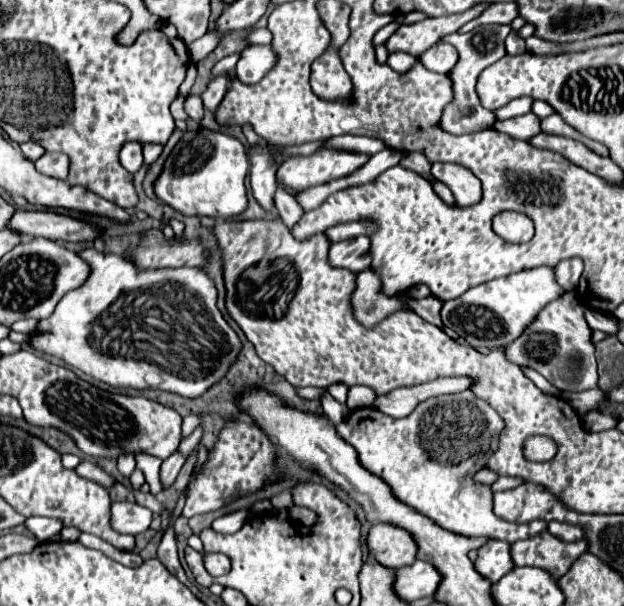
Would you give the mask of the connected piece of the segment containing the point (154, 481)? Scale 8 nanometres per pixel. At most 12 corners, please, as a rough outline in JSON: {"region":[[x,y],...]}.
{"region":[[136,453],[136,469],[142,469],[150,493],[162,491],[162,460],[148,453]]}

